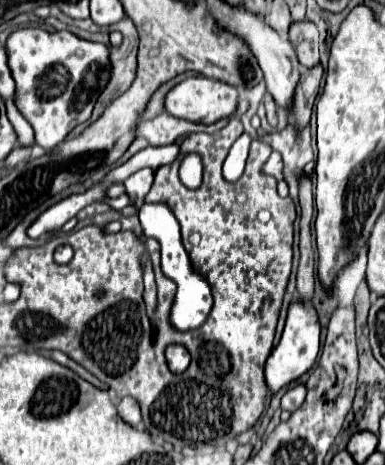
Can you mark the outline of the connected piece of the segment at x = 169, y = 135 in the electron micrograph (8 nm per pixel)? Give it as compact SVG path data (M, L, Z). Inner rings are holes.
M164 112L154 120L140 120L140 124L136 126L136 134L146 136L152 146L164 146L164 144L174 144L178 138L190 132L216 132L226 122L228 120L220 120L212 126L204 126L198 122L188 122L184 118L172 118L168 112Z

